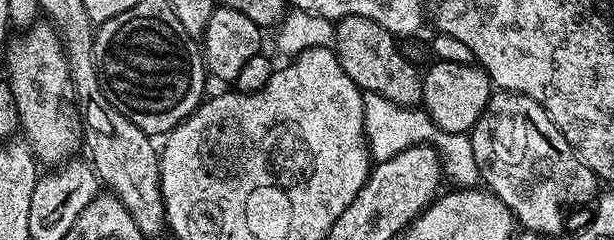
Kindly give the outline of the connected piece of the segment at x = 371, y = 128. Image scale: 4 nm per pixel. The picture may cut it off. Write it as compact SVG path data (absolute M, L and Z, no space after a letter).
M369 94L364 100L364 136L368 139L368 149L376 163L390 161L402 149L431 145L440 156L440 166L445 180L448 179L460 189L472 189L481 182L478 161L474 161L474 145L465 133L446 133L428 116L427 111L416 107L399 107L389 99Z

